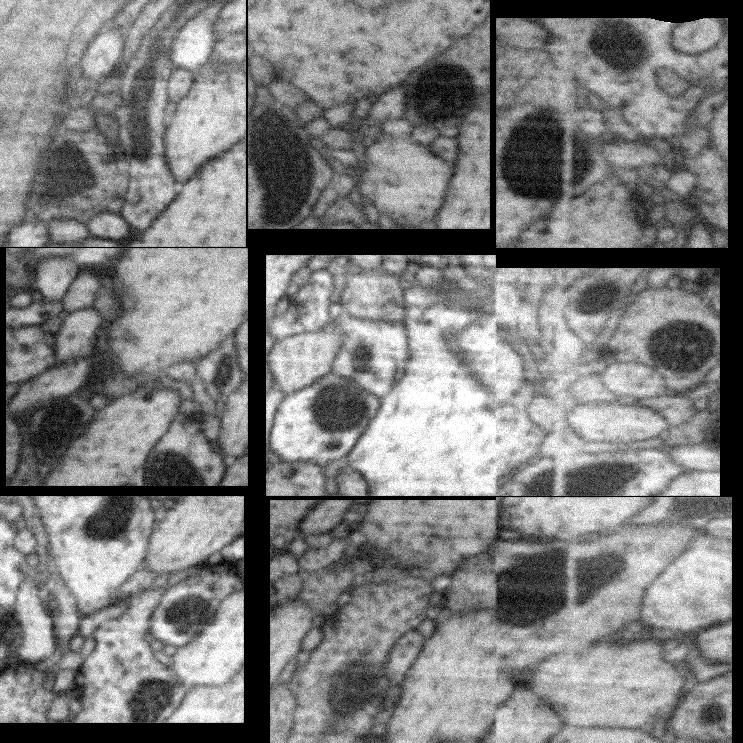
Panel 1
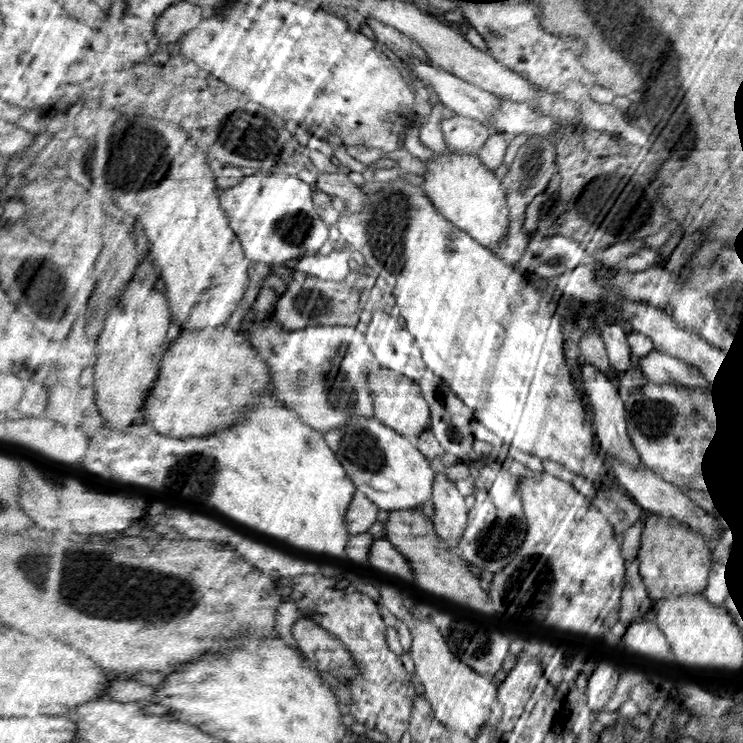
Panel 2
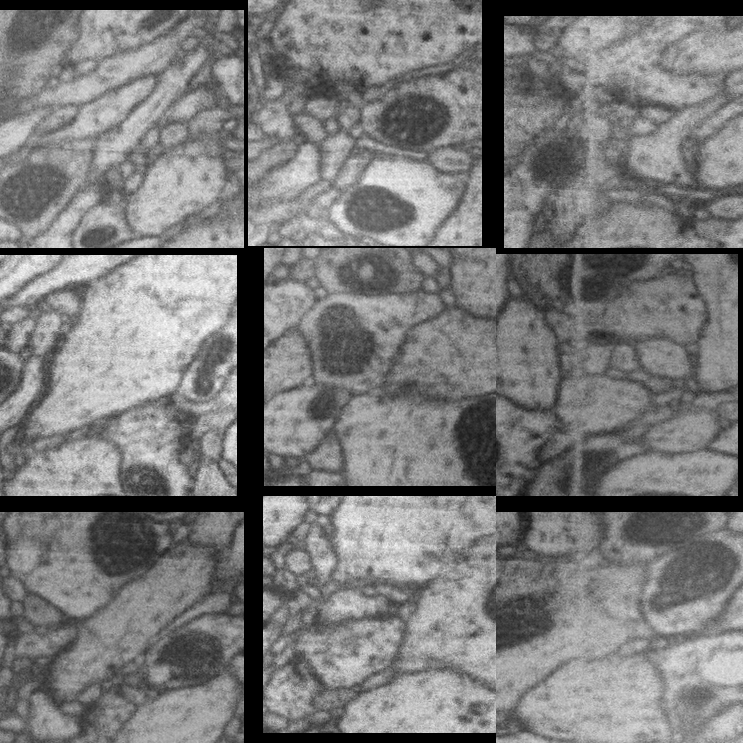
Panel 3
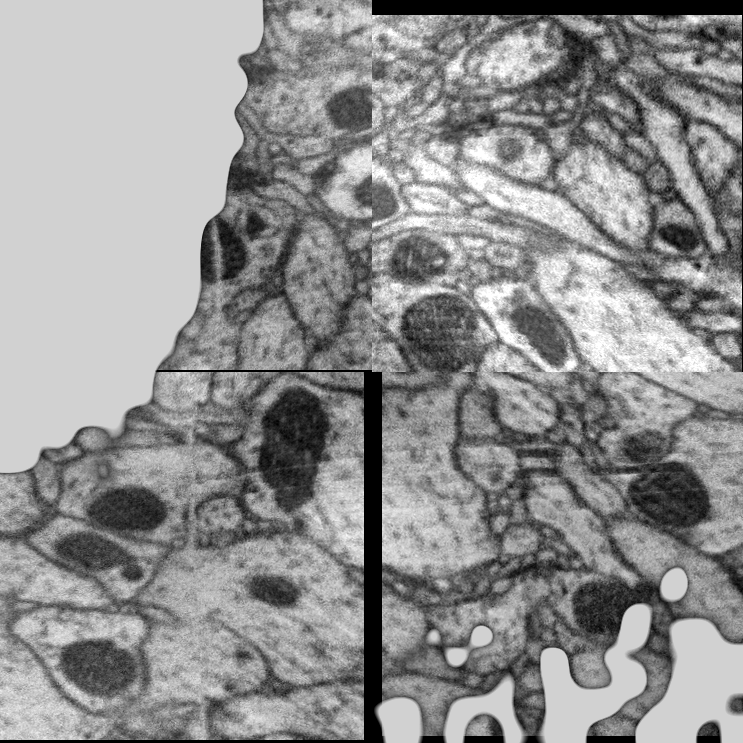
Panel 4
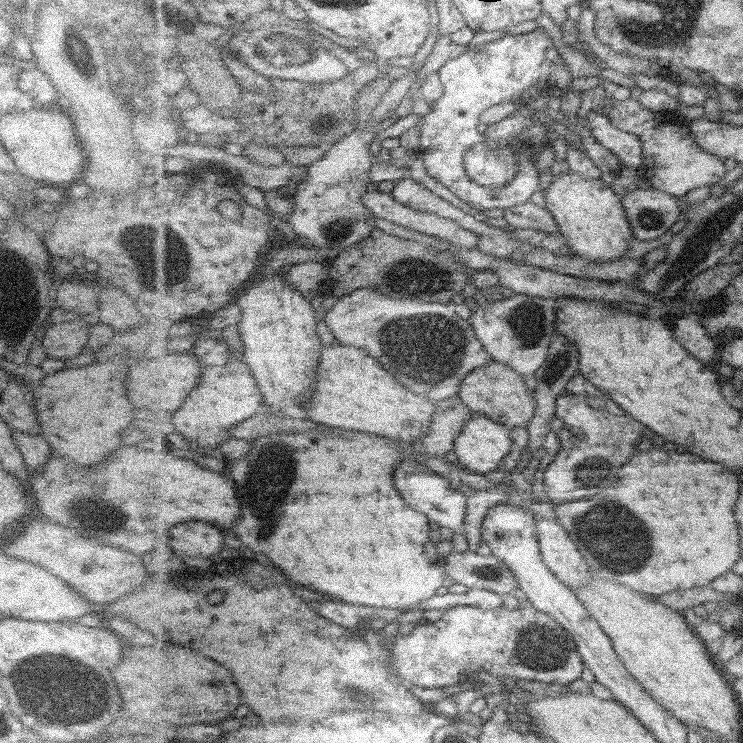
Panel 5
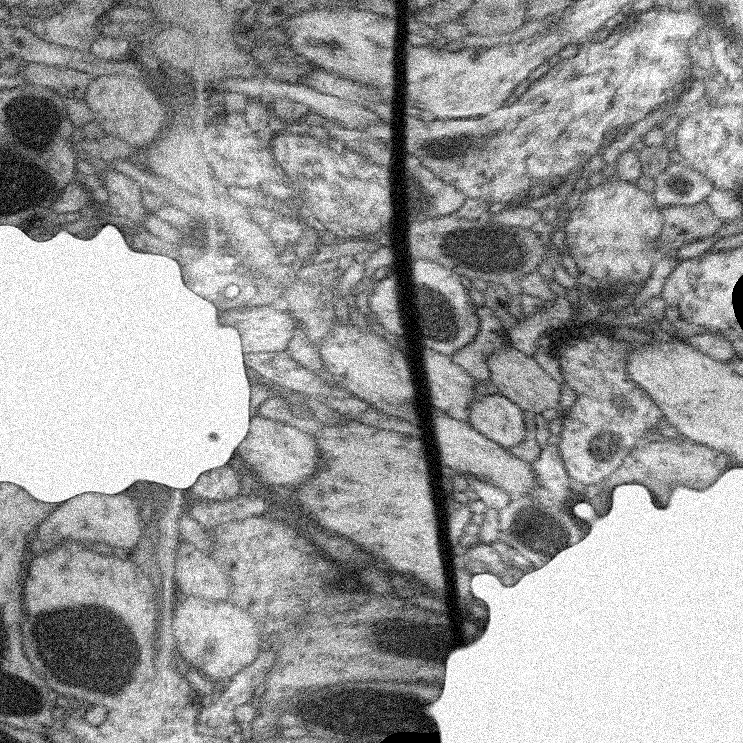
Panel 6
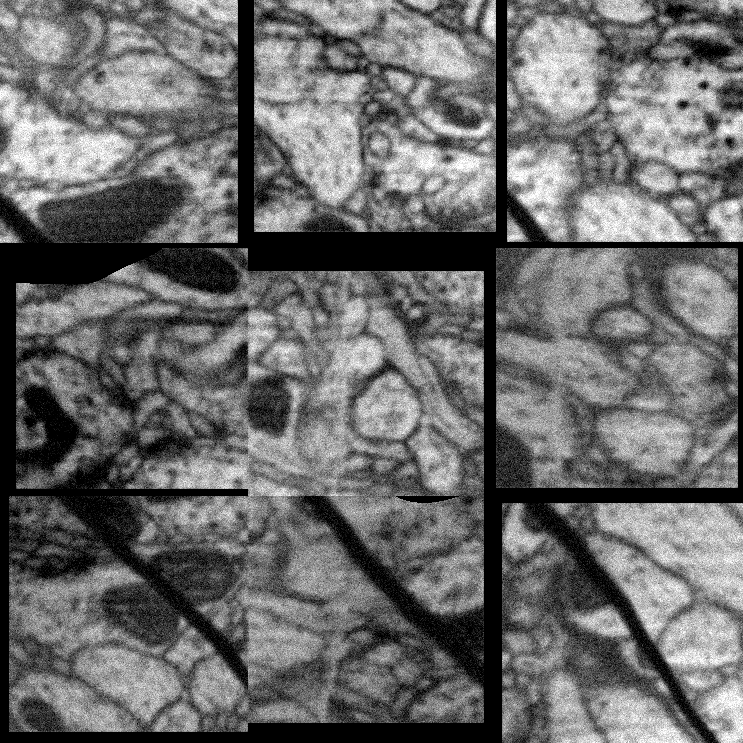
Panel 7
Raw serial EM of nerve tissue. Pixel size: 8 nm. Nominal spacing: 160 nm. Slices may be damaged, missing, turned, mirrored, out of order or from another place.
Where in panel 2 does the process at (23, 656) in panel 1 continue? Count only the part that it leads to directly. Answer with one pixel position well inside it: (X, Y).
(602, 684)

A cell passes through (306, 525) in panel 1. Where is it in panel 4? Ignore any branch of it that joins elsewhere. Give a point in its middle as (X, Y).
(551, 501)

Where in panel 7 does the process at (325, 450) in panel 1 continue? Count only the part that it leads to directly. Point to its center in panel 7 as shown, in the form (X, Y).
(179, 727)

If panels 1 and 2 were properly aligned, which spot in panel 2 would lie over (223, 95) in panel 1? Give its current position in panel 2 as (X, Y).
(450, 150)

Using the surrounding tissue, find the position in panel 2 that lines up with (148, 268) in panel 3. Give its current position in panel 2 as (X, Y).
(495, 297)

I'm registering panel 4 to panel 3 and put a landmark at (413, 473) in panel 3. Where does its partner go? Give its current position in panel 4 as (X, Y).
(389, 451)

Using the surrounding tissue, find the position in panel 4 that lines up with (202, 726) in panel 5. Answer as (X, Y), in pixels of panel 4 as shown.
(241, 699)

